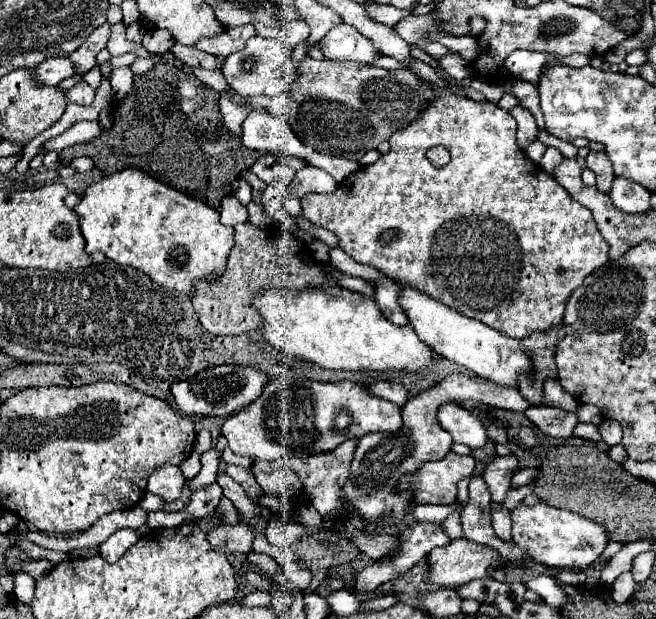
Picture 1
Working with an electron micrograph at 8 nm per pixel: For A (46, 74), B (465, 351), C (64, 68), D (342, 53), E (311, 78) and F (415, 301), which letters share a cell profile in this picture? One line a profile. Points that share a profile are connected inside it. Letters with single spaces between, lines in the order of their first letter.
A C
B F
D
E

